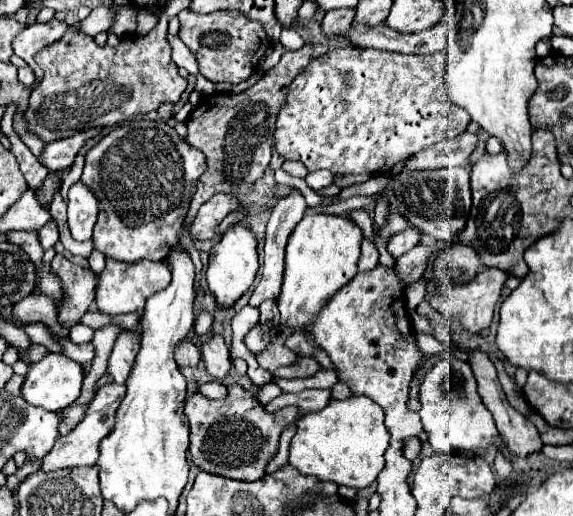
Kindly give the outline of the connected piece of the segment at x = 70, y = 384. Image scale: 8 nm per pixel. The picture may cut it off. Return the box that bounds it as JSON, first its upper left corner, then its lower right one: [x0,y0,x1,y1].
[21,352,83,412]

